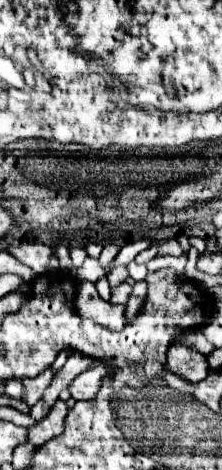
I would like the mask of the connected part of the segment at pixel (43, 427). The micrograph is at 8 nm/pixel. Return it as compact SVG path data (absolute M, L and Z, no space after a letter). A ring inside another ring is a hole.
M58 401L52 411L48 413L48 417L44 417L42 421L38 421L32 429L30 429L30 443L40 447L44 445L46 441L58 437L64 433L64 419L68 415L68 409L66 409L66 403L64 401Z

